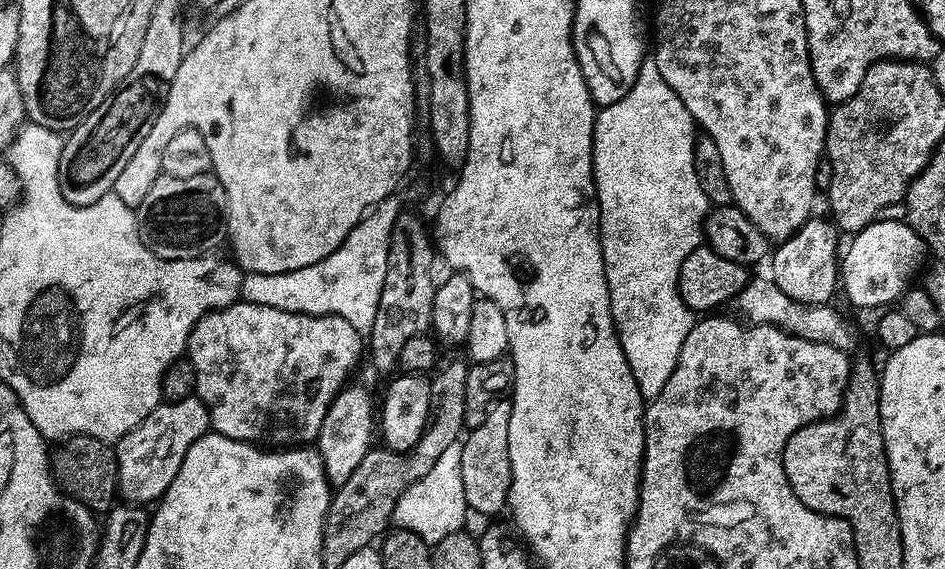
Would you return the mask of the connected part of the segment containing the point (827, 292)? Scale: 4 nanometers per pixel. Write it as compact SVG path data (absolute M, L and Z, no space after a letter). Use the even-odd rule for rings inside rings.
M809 218L789 240L781 240L775 245L770 256L772 272L770 278L794 302L807 304L826 304L838 292L838 281L841 279L841 261L836 254L836 236L838 229L831 219L816 220Z

